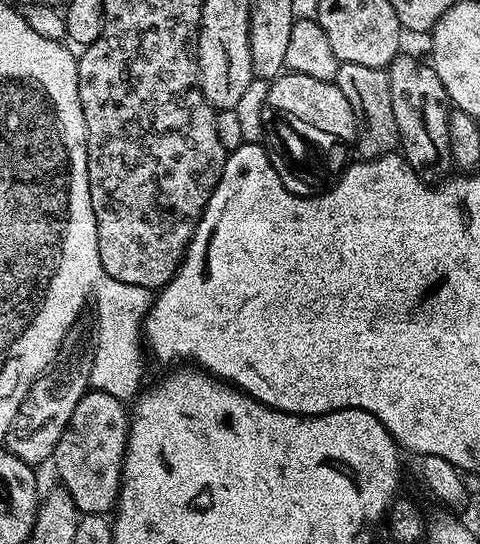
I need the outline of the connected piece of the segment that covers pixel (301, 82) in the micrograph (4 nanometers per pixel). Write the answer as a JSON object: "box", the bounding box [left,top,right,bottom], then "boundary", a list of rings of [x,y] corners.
{"box":[262,72,356,194],"boundary":[[[291,72],[281,73],[279,76],[271,79],[269,86],[272,87],[268,90],[268,97],[266,97],[262,108],[282,110],[288,116],[288,126],[282,126],[282,128],[290,128],[292,134],[298,134],[298,138],[300,138],[300,142],[304,146],[304,154],[300,158],[296,158],[286,144],[266,144],[268,155],[278,172],[278,176],[282,180],[282,184],[291,194],[296,194],[296,176],[300,180],[304,180],[304,176],[308,176],[308,168],[310,168],[310,170],[316,172],[323,190],[329,190],[330,187],[336,185],[336,181],[339,180],[341,174],[326,168],[326,166],[322,166],[318,158],[326,158],[324,150],[354,150],[356,144],[356,121],[354,120],[354,112],[350,112],[350,104],[346,101],[346,96],[342,96],[342,92],[335,82],[314,80],[314,76],[302,76],[301,74],[293,74]]]}

